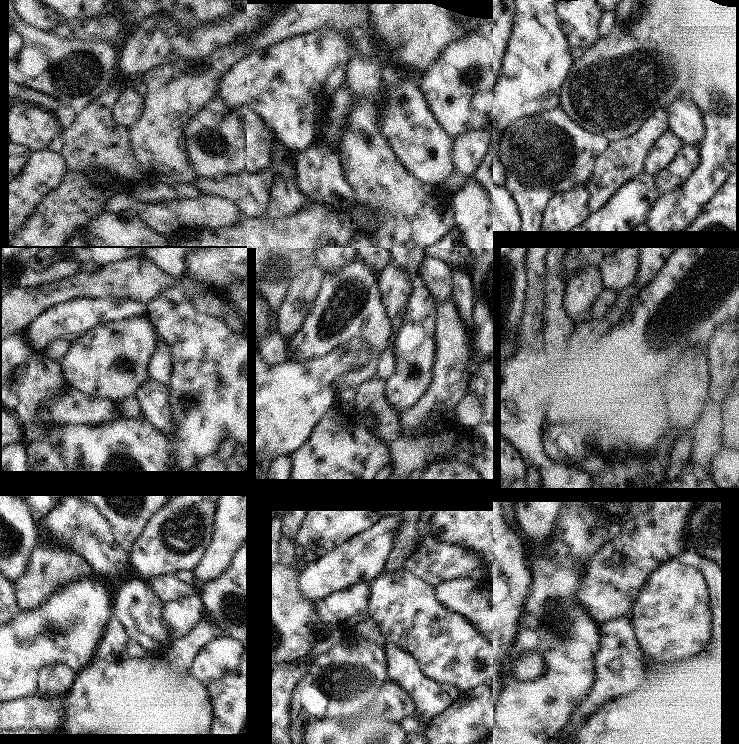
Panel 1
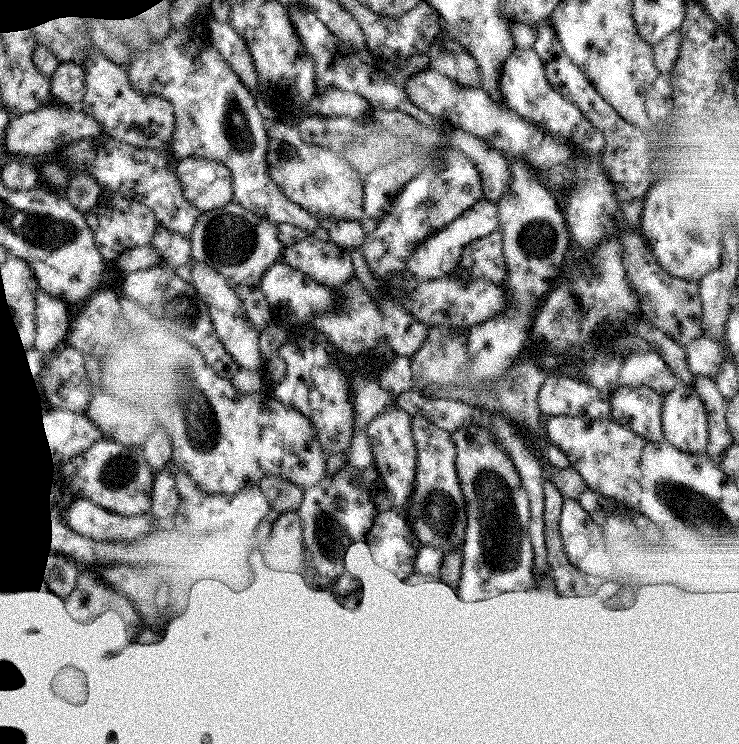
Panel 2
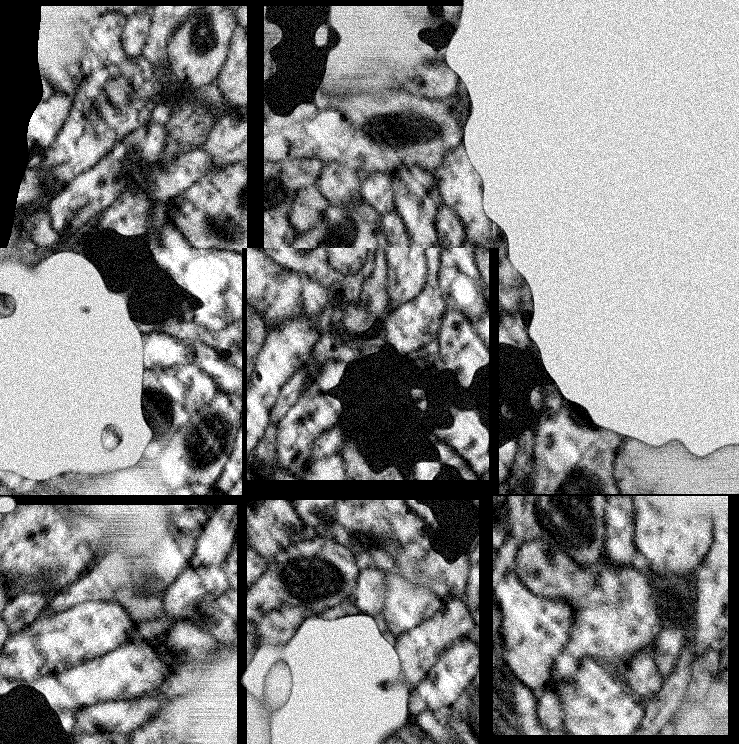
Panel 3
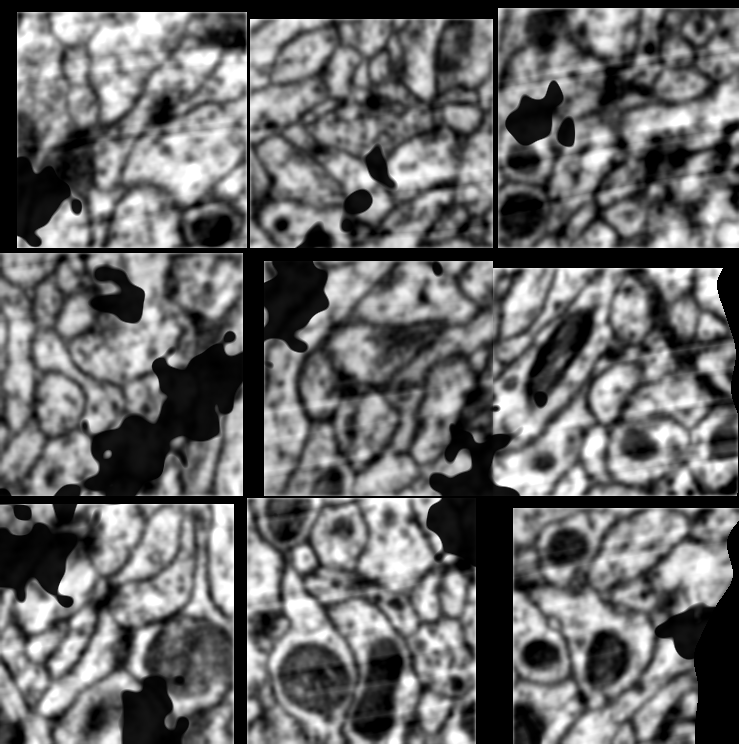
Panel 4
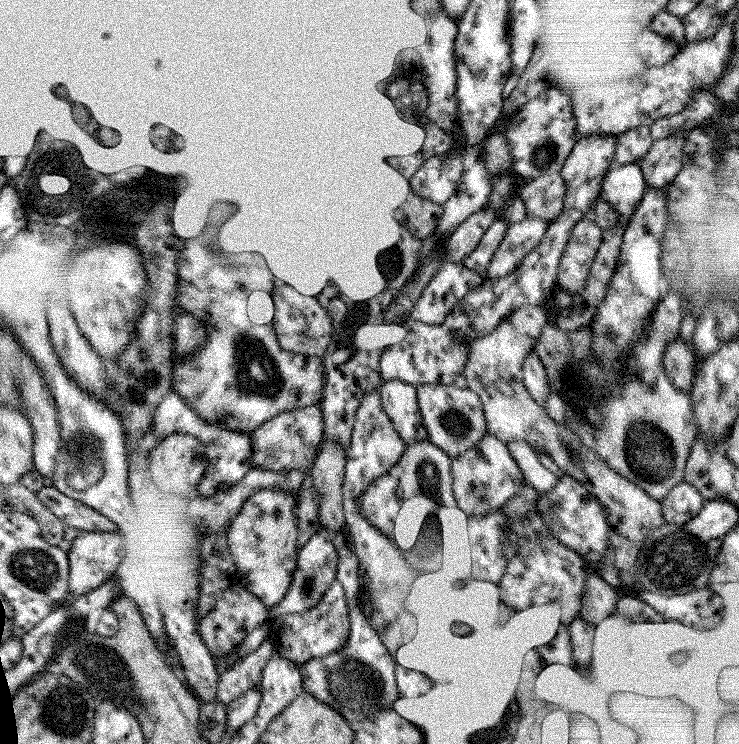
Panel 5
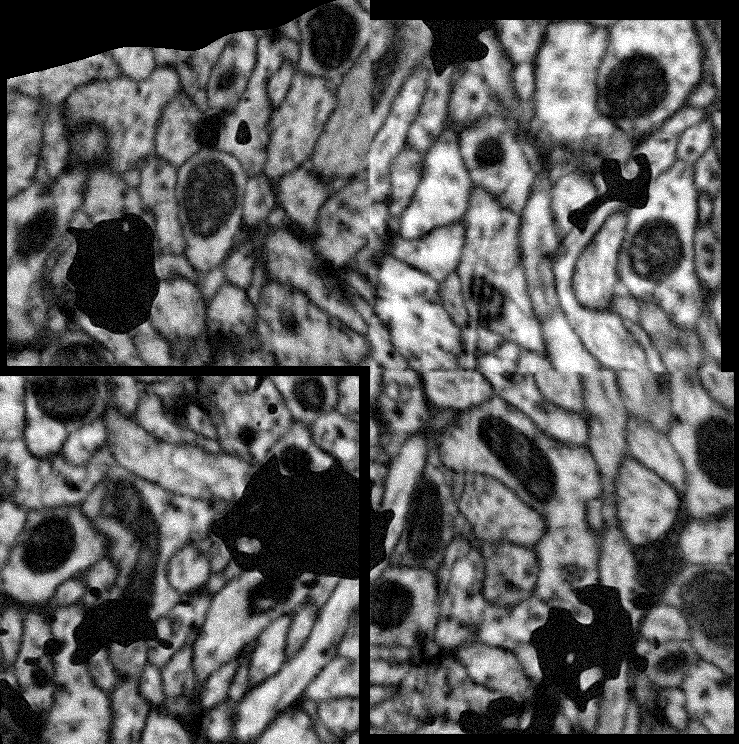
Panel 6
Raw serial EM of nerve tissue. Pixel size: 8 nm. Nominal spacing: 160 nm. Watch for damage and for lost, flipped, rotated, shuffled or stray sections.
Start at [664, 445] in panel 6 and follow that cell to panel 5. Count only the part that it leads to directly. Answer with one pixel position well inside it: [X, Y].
[76, 356]

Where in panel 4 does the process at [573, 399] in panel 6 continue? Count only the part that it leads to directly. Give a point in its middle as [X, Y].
[59, 401]

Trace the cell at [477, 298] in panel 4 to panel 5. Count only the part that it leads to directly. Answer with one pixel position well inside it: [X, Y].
[523, 235]

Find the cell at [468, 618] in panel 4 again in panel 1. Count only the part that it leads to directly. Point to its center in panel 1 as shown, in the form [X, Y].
[217, 139]

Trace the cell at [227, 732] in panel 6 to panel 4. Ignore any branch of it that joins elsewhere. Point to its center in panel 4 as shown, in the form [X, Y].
[517, 213]

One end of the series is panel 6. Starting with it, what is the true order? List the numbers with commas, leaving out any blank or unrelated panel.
6, 5, 4, 2, 1, 3

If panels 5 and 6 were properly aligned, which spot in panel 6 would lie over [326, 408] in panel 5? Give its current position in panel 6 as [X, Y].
[433, 417]

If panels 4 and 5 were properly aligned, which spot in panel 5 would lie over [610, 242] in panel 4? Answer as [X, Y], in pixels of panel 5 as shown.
[640, 207]

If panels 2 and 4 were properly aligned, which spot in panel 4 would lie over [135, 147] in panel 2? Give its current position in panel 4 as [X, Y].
[603, 115]

